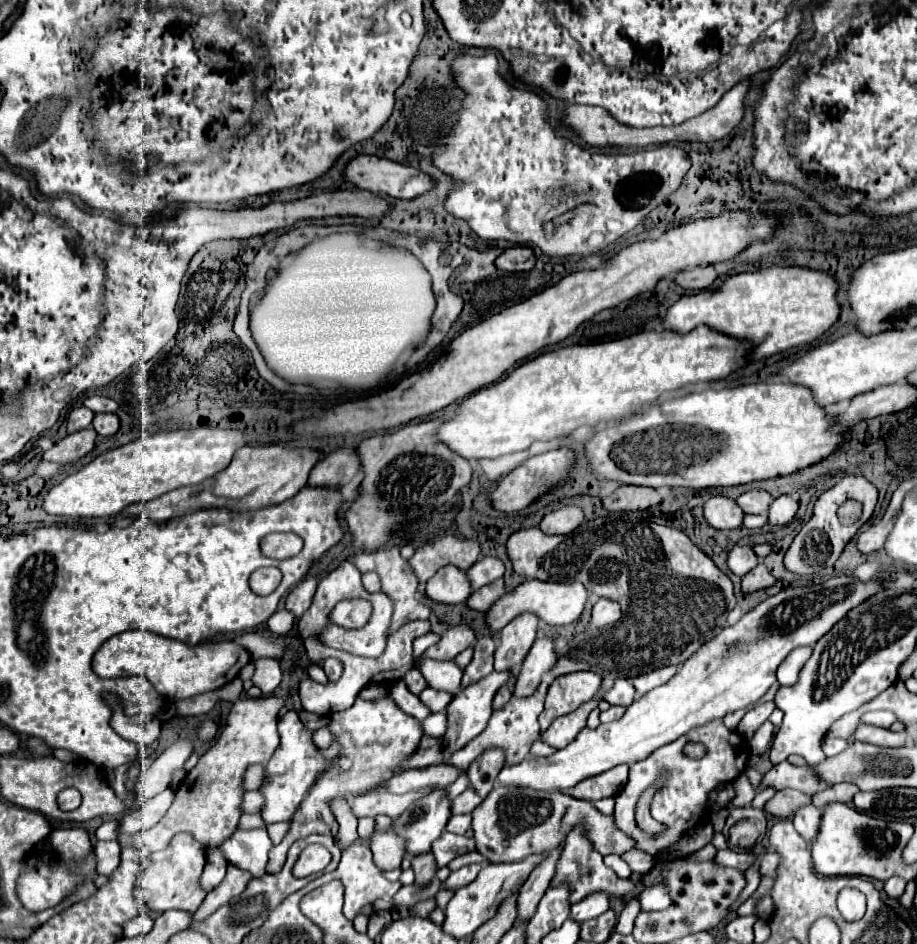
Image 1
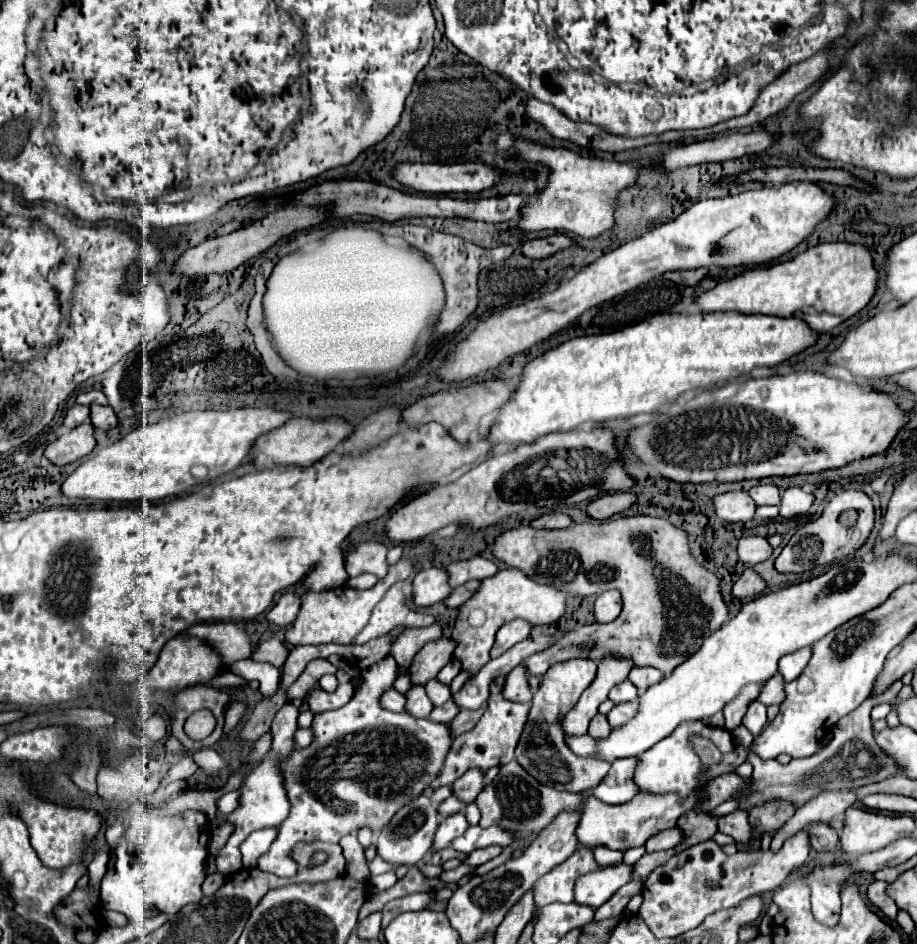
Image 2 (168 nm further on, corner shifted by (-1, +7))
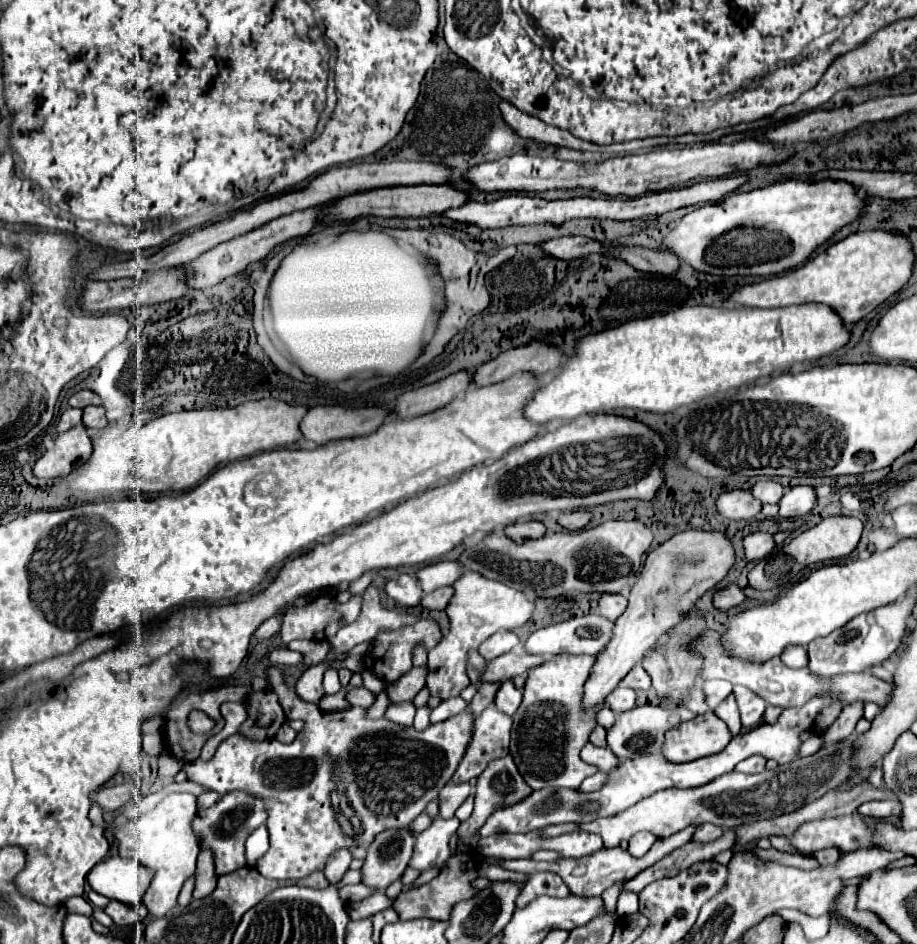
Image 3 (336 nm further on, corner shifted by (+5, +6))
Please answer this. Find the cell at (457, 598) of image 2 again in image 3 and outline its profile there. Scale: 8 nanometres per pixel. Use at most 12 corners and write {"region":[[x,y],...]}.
{"region":[[452,587],[424,595],[420,603],[426,609],[444,609]]}

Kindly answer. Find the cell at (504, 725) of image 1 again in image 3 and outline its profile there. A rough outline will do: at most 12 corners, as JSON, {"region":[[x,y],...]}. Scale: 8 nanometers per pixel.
{"region":[[496,707],[476,717],[452,781],[468,783],[508,755],[512,719]]}

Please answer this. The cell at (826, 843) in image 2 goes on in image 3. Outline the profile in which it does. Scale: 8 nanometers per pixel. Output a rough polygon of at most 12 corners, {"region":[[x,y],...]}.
{"region":[[822,849],[816,855],[818,863],[836,865],[840,861],[838,849]]}

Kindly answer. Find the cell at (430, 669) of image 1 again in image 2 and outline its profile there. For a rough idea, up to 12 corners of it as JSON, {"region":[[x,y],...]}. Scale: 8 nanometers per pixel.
{"region":[[428,680],[426,692],[434,706],[442,706],[452,696],[448,684]]}

